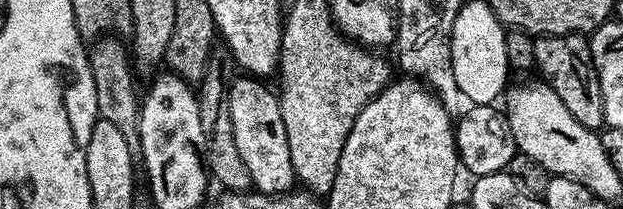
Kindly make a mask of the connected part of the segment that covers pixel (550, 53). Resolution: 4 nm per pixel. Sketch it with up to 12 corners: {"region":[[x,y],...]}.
{"region":[[584,34],[541,37],[535,69],[561,103],[596,131],[601,83]]}

